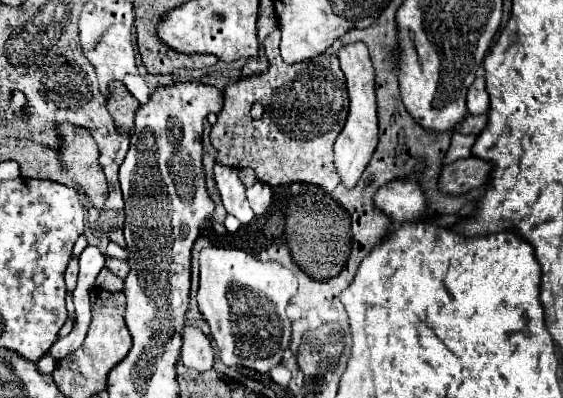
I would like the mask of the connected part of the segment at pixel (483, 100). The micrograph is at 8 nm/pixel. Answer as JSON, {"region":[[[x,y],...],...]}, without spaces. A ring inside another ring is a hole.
{"region":[[[478,77],[468,89],[468,111],[472,115],[480,115],[480,113],[486,113],[488,107],[490,107],[490,99],[486,93],[484,77]]]}

